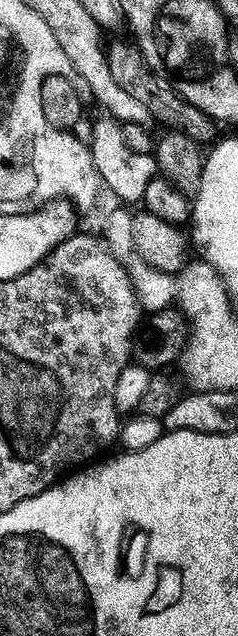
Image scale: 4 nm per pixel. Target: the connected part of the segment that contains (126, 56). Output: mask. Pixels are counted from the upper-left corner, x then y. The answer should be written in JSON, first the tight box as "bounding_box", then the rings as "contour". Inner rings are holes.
{"bounding_box":[107,43,217,145],"contour":[[[112,43],[107,44],[108,63],[110,71],[114,75],[114,80],[131,96],[136,97],[138,101],[142,101],[142,105],[148,110],[149,116],[154,120],[158,119],[165,126],[175,131],[186,133],[186,137],[190,137],[195,143],[201,145],[212,145],[217,142],[216,135],[217,120],[214,120],[202,109],[198,109],[194,105],[190,105],[185,99],[179,95],[172,87],[172,82],[163,74],[151,71],[144,64],[144,59],[140,56],[140,51],[132,43]]]}

